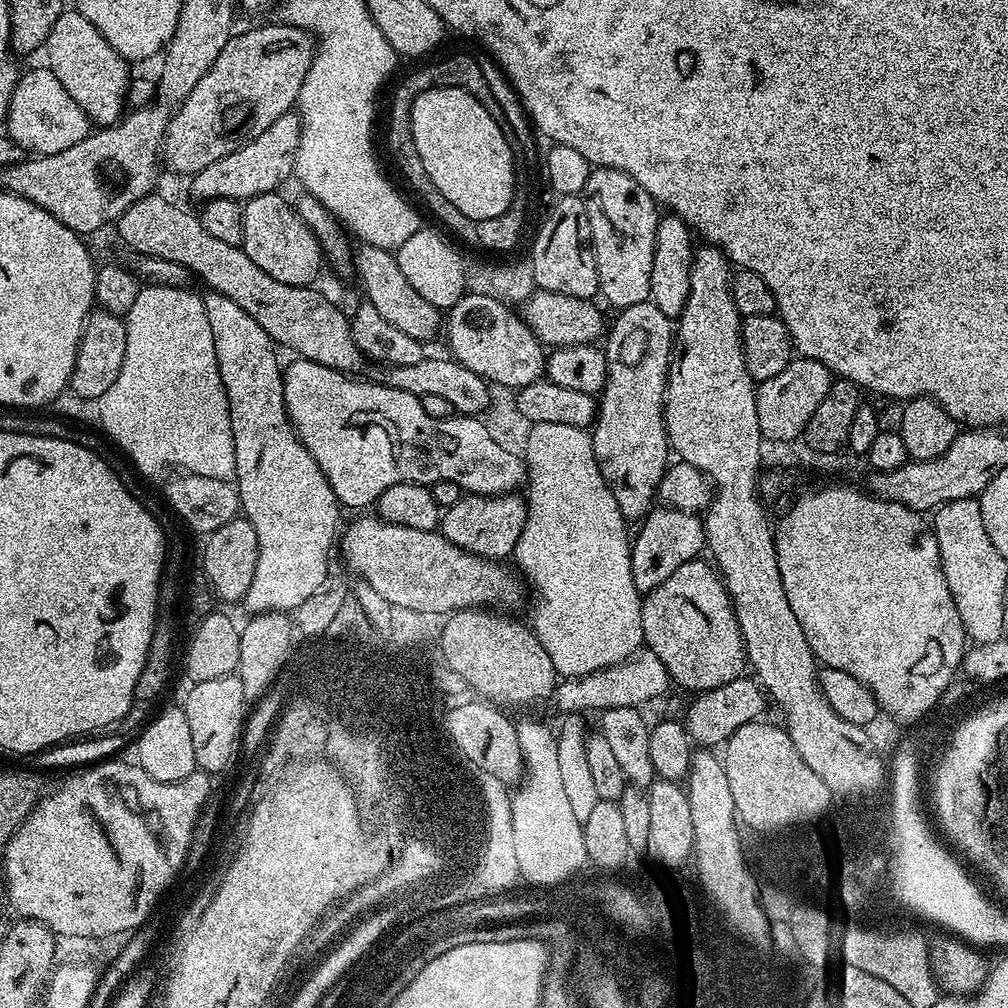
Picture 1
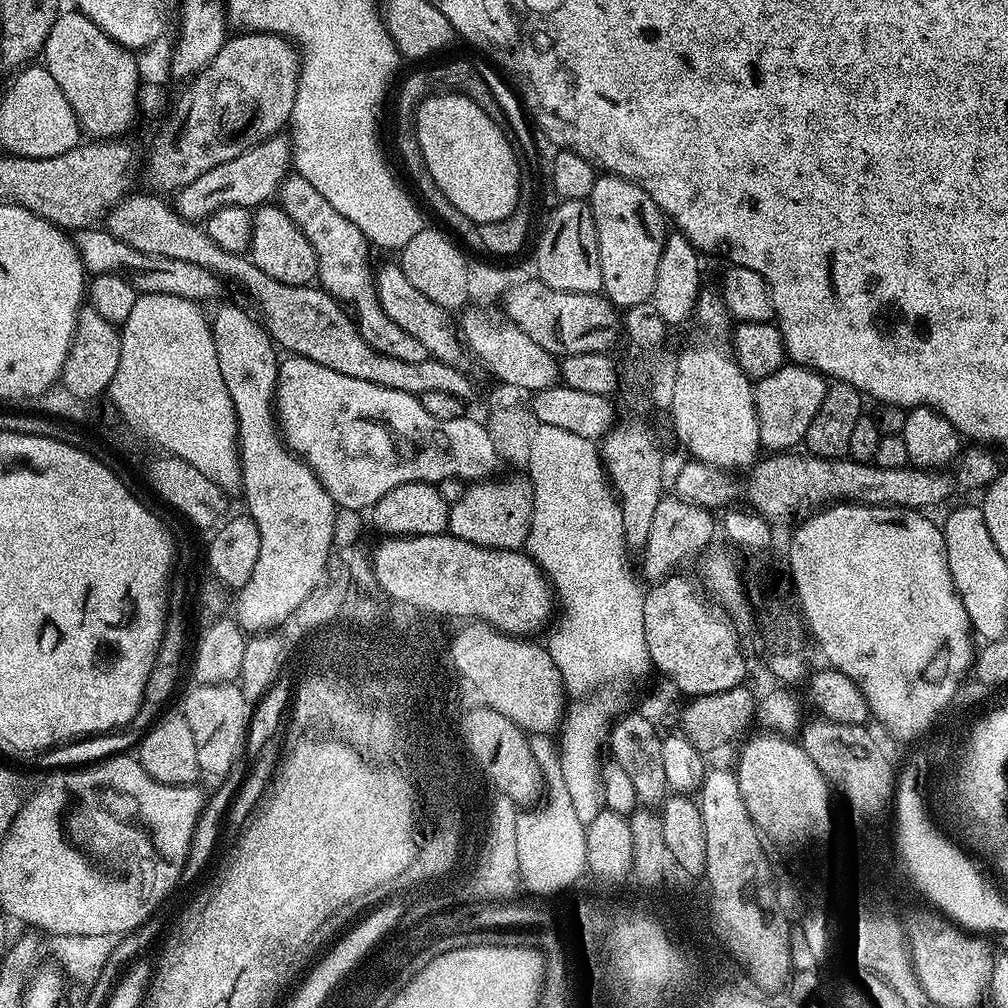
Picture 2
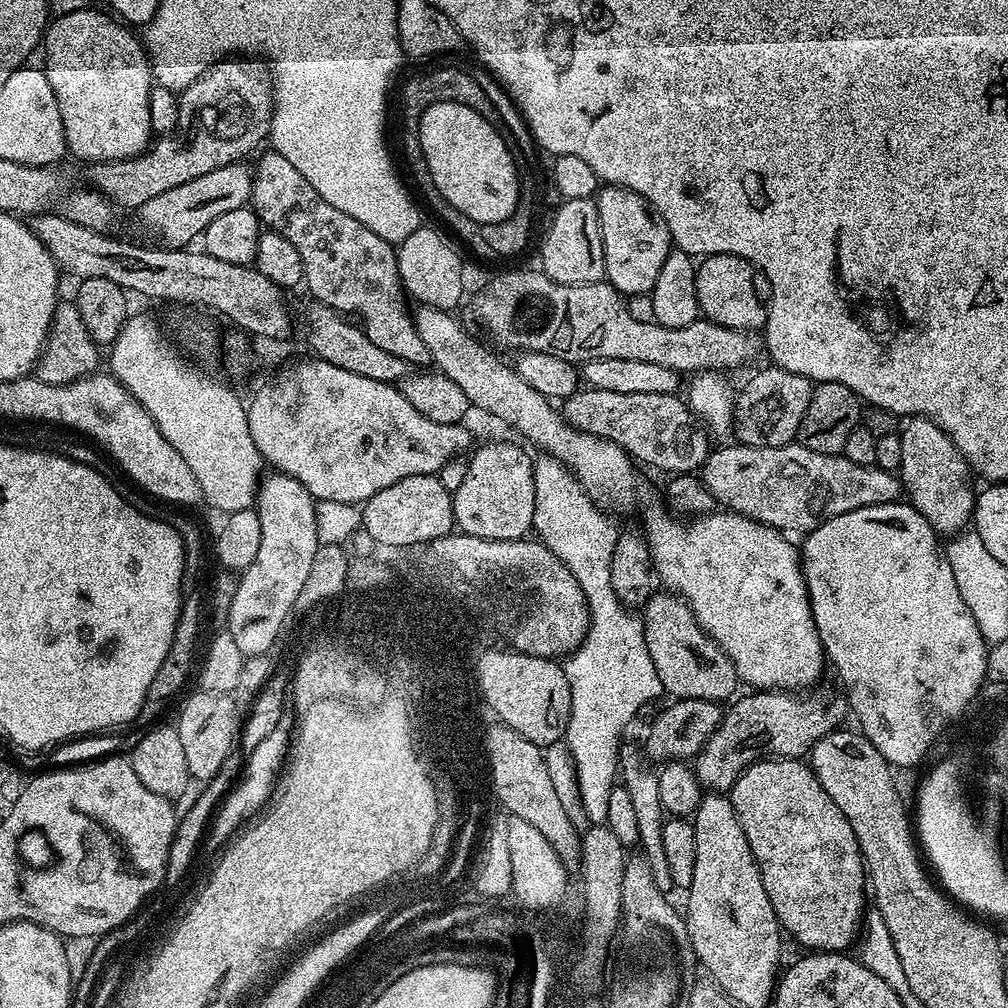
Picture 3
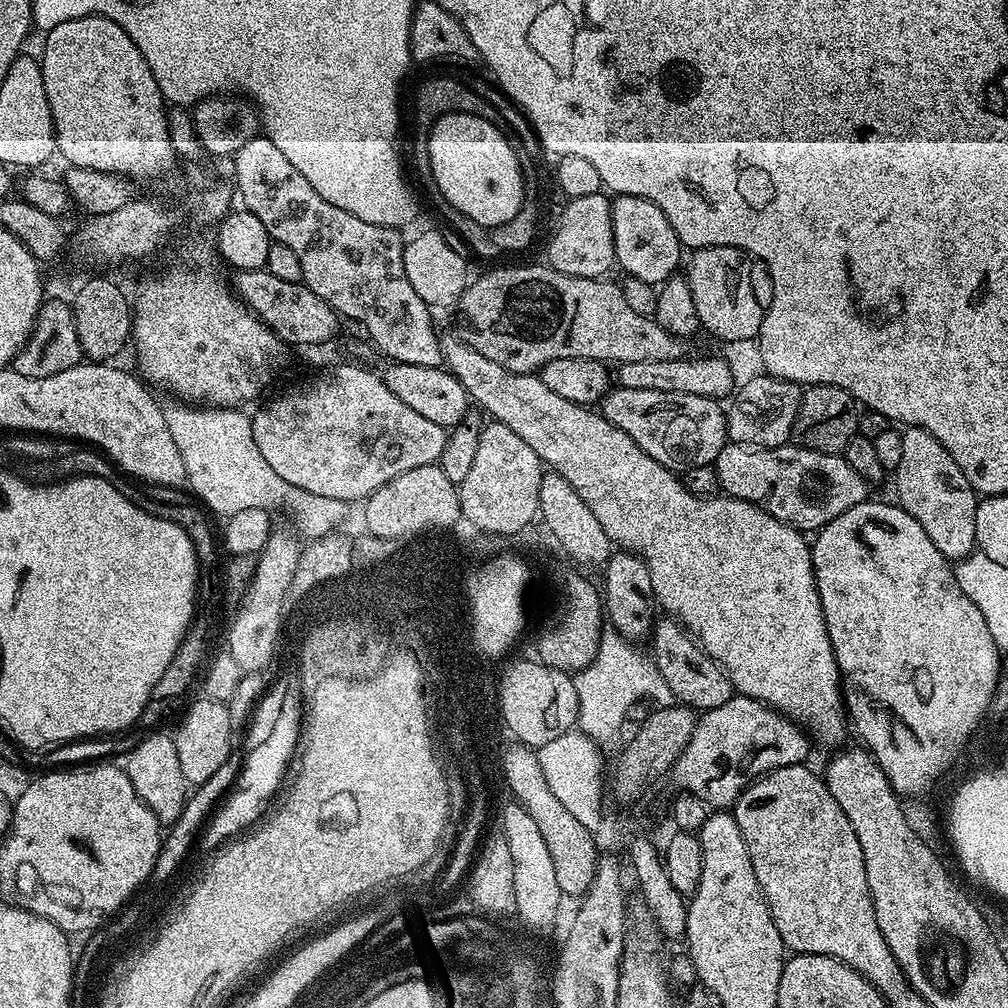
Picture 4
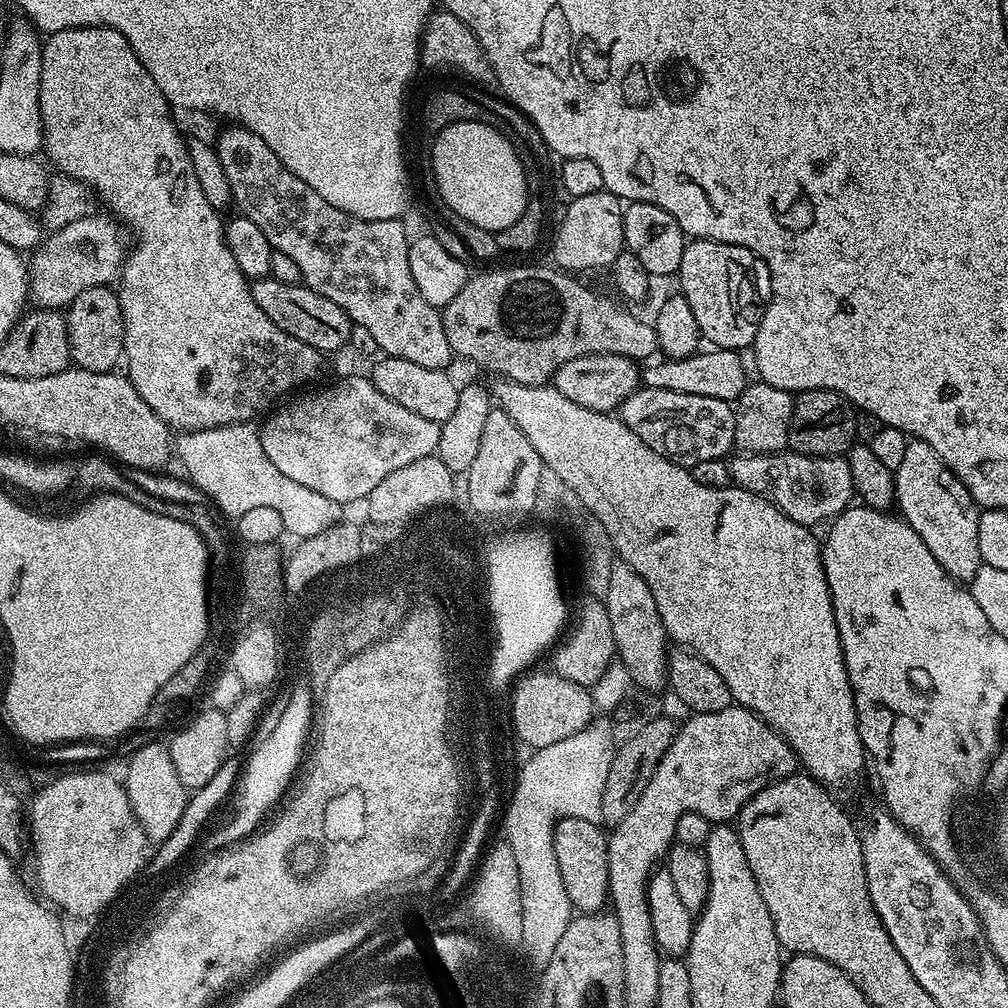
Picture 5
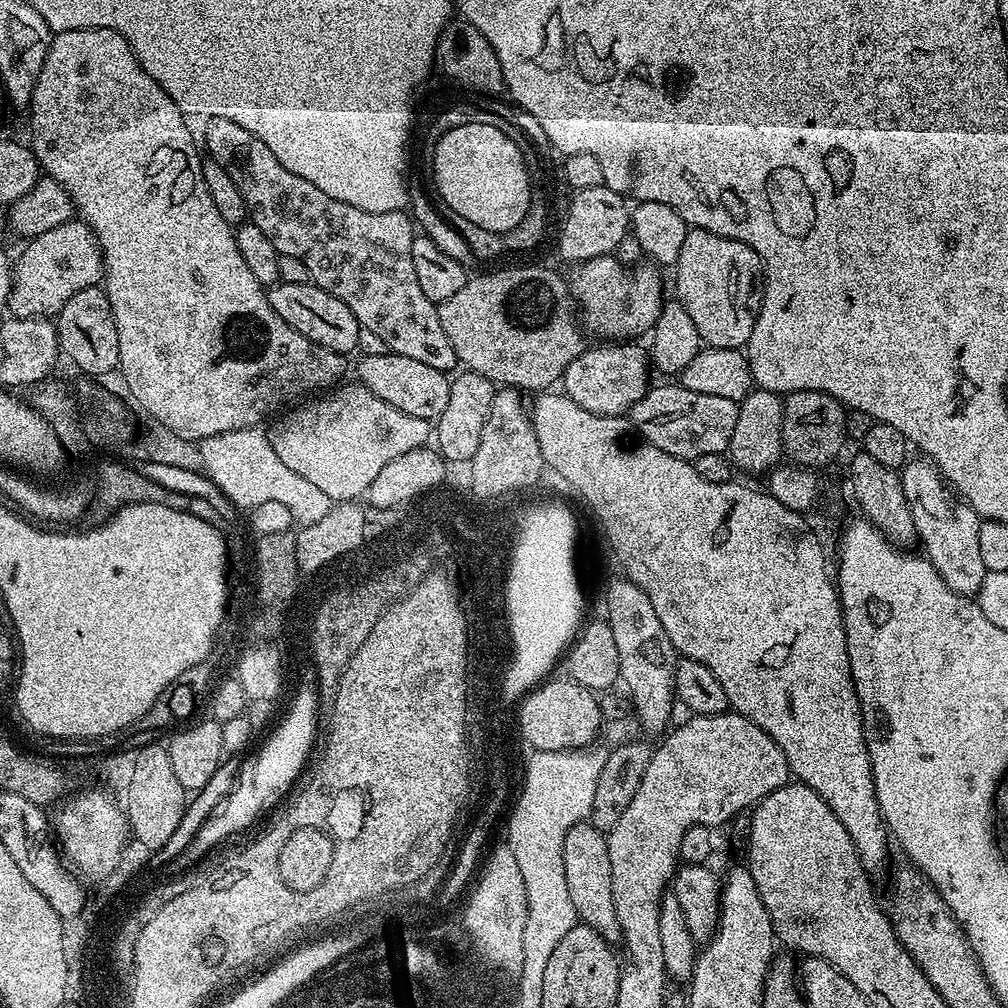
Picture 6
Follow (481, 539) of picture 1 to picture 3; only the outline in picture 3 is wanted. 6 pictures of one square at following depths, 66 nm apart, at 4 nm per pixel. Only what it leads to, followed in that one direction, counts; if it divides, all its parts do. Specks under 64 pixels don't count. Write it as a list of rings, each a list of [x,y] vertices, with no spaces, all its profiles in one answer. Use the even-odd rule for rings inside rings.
[[[489,441],[479,445],[473,451],[474,456],[469,457],[466,477],[452,499],[455,525],[463,535],[508,541],[523,539],[531,531],[535,461],[531,454],[529,456],[515,444],[511,441]]]

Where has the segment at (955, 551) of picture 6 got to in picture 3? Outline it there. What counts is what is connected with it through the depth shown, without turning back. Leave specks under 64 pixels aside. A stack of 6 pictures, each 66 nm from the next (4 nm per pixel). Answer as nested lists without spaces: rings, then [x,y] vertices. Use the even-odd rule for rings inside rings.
[[[927,416],[911,417],[903,425],[899,437],[902,442],[902,462],[898,475],[907,503],[918,509],[922,518],[926,518],[926,522],[930,522],[938,534],[965,531],[974,516],[977,493],[972,492],[973,477],[958,446],[954,446],[951,438],[938,425],[930,422]]]

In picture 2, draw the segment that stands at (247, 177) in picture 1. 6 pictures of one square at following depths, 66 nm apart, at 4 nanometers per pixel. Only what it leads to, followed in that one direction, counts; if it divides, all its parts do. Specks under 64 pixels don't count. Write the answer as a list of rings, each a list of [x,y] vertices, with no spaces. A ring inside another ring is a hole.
[[[277,134],[261,144],[255,144],[250,150],[238,154],[238,158],[230,158],[230,162],[222,162],[222,166],[206,170],[206,174],[201,174],[199,178],[194,178],[194,182],[179,189],[174,196],[174,208],[181,219],[204,222],[218,210],[230,206],[255,209],[267,205],[290,168],[290,144],[282,137]]]

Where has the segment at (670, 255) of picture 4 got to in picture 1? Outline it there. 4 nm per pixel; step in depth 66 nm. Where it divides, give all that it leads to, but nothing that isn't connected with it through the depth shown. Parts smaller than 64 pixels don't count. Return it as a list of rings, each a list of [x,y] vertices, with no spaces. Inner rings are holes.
[[[599,166],[593,167],[582,196],[588,206],[592,249],[598,270],[598,282],[600,283],[599,295],[601,297],[604,295],[613,304],[613,309],[616,310],[645,303],[652,294],[650,270],[654,266],[656,231],[661,218],[656,201],[650,198],[650,194],[646,194],[646,190],[642,190],[642,186],[638,186],[638,182],[634,182],[634,178],[630,178],[630,174],[626,174],[622,170]]]

